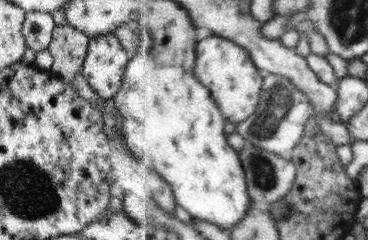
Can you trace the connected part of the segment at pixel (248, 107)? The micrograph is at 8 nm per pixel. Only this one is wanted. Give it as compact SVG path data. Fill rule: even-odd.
M217 34L198 44L196 75L211 89L228 121L241 124L249 121L259 110L262 102L265 73L257 66L252 54L233 39Z

